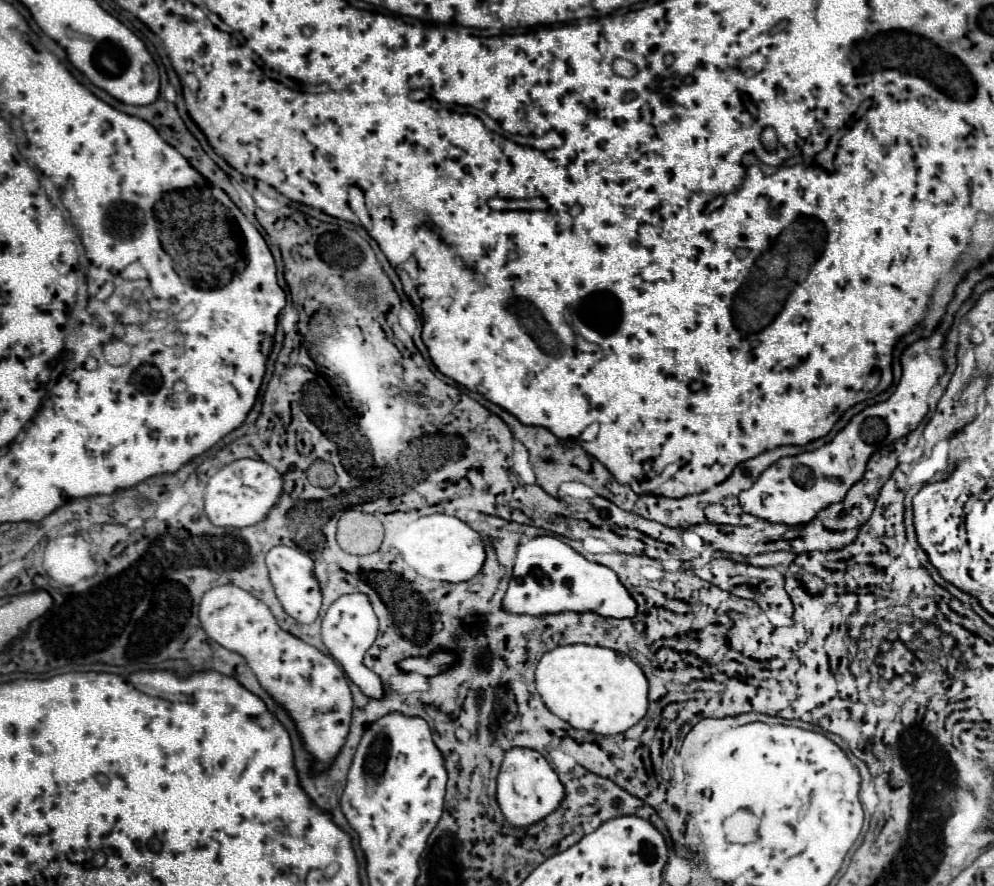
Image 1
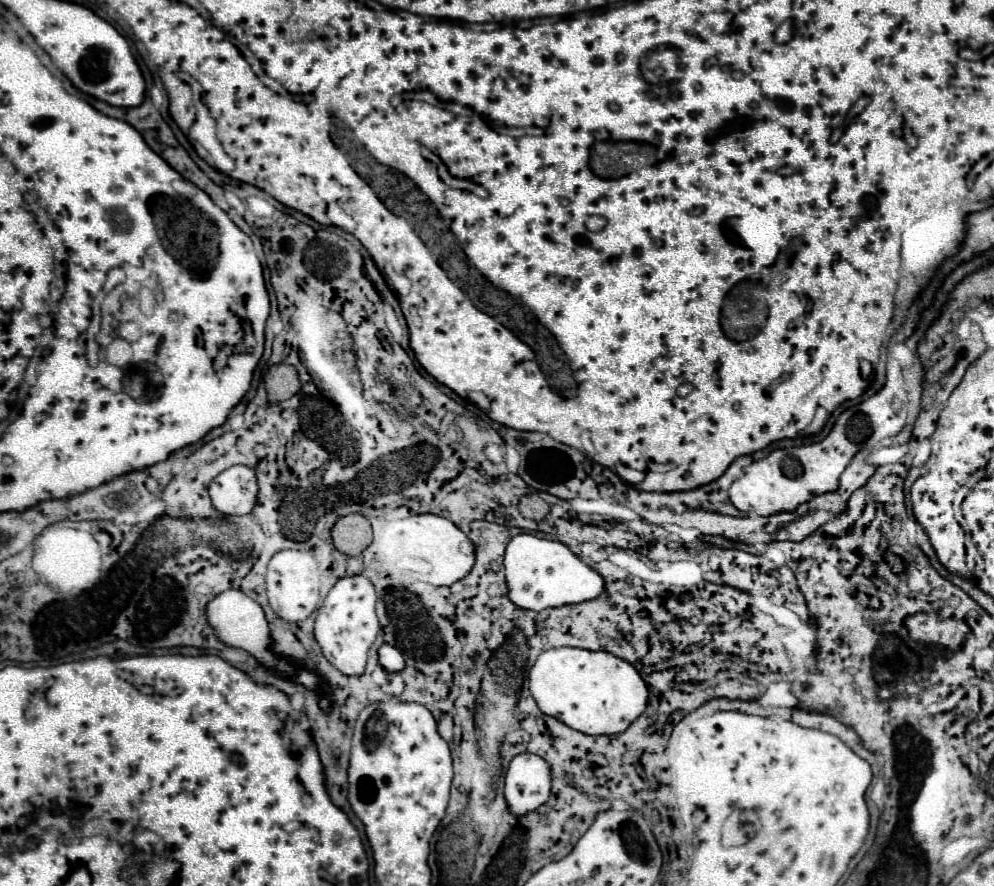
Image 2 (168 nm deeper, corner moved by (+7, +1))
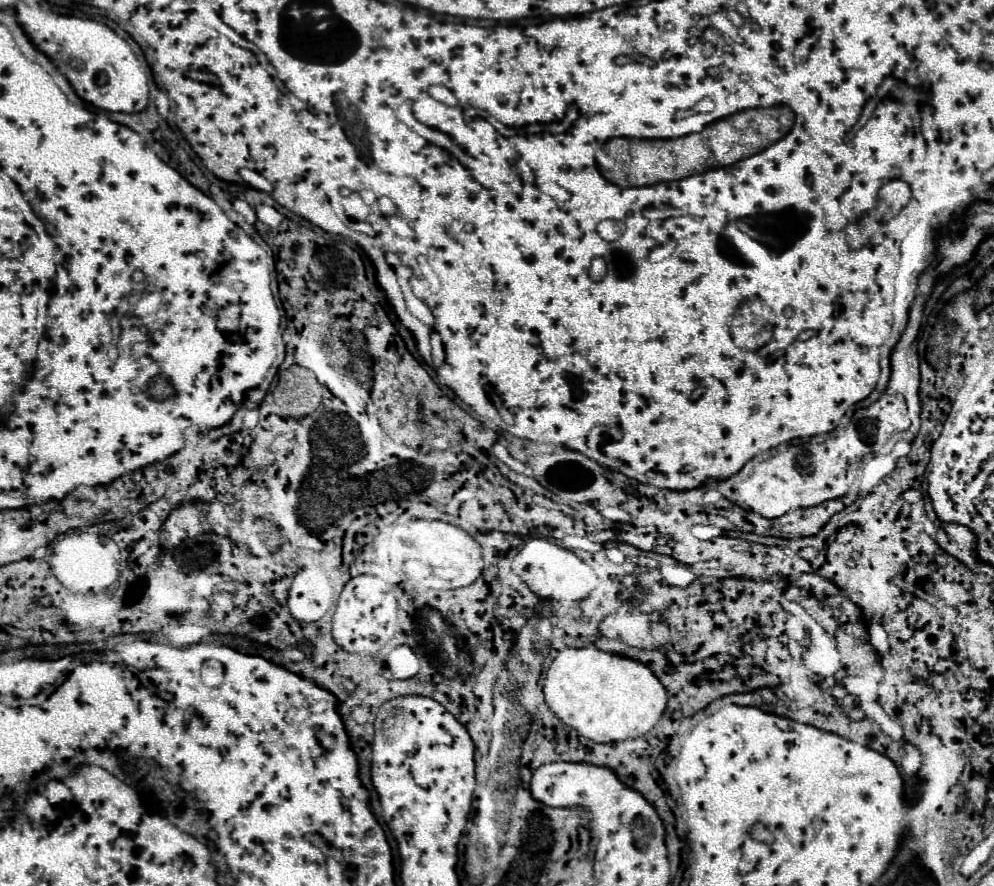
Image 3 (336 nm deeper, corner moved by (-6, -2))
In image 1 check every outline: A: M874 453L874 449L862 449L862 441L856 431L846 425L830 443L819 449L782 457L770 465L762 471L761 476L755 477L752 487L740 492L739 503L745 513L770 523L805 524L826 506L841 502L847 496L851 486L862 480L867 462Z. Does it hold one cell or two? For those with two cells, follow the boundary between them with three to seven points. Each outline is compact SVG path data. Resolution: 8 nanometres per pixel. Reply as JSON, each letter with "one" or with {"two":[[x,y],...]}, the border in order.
{"A":"one"}

